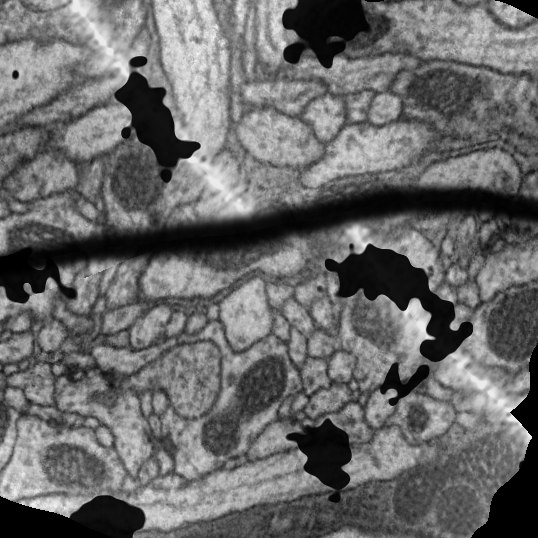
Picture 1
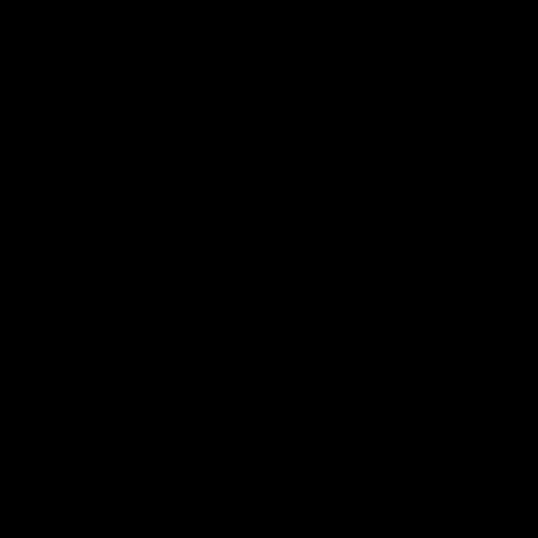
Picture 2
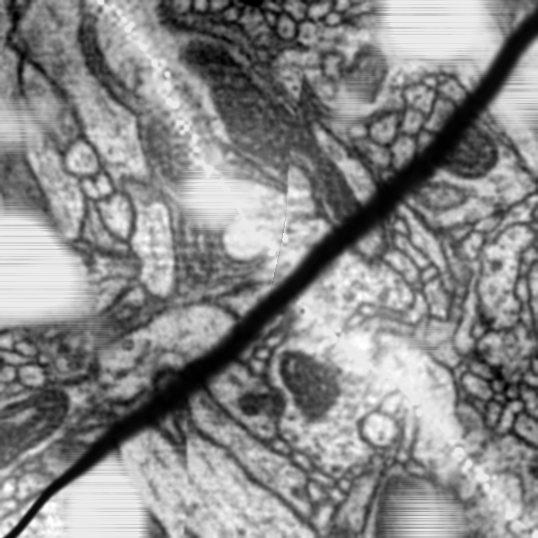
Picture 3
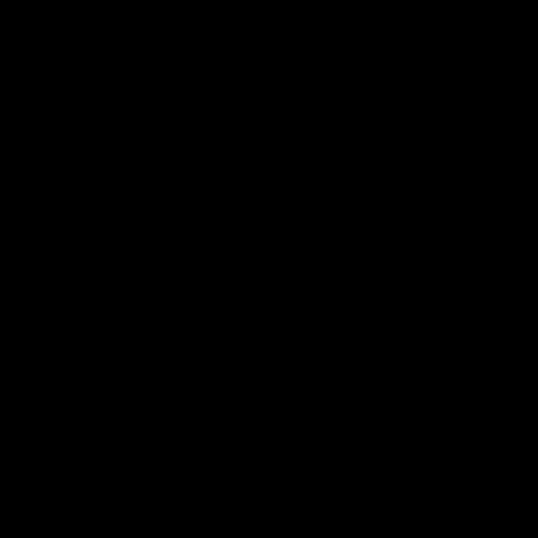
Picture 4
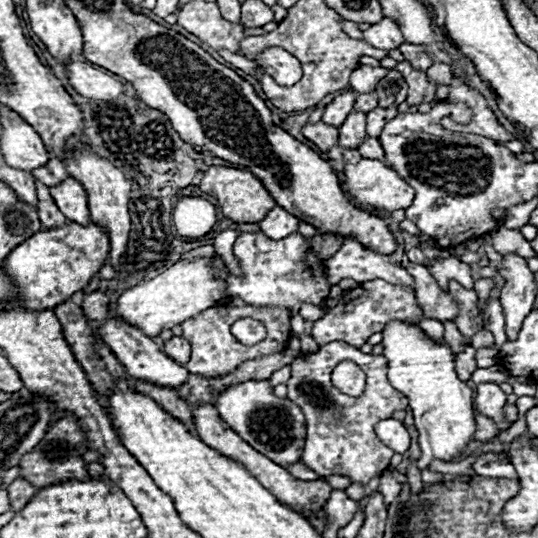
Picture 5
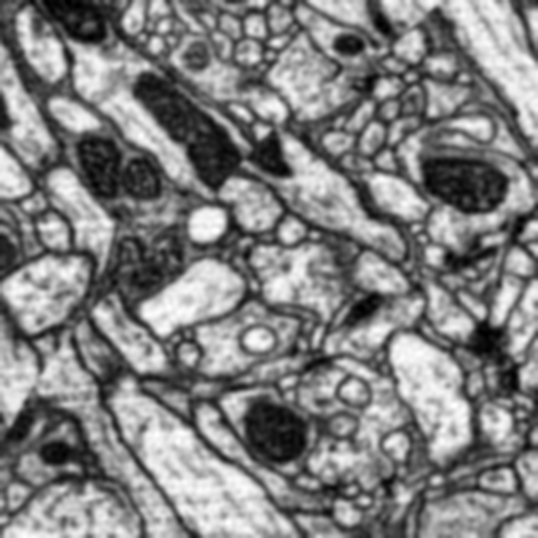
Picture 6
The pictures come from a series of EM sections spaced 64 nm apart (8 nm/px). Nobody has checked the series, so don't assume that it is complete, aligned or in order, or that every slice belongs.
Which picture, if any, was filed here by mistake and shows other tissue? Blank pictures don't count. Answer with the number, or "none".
none

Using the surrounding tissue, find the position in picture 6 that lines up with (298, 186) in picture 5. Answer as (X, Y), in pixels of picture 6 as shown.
(312, 197)

